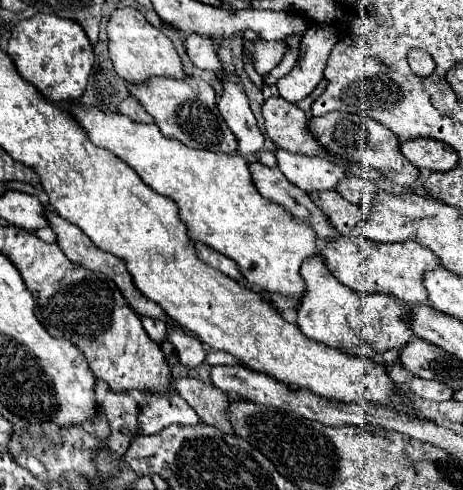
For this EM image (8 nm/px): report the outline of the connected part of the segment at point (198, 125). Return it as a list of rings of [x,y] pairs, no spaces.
[[[185,75],[185,81],[173,81],[169,77],[151,77],[145,85],[125,83],[129,93],[145,107],[149,115],[155,117],[157,127],[163,135],[179,139],[193,149],[209,149],[221,153],[235,153],[237,139],[233,131],[225,125],[215,101],[213,87],[195,75]]]

